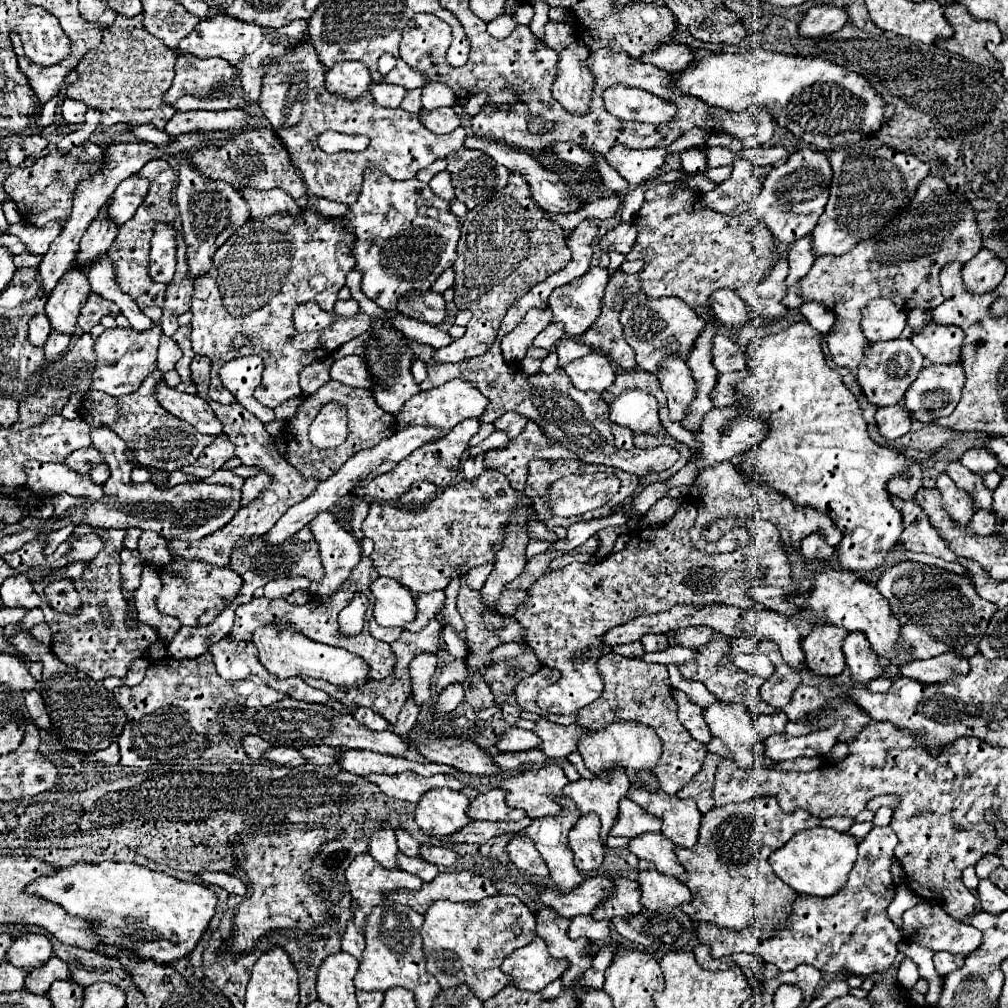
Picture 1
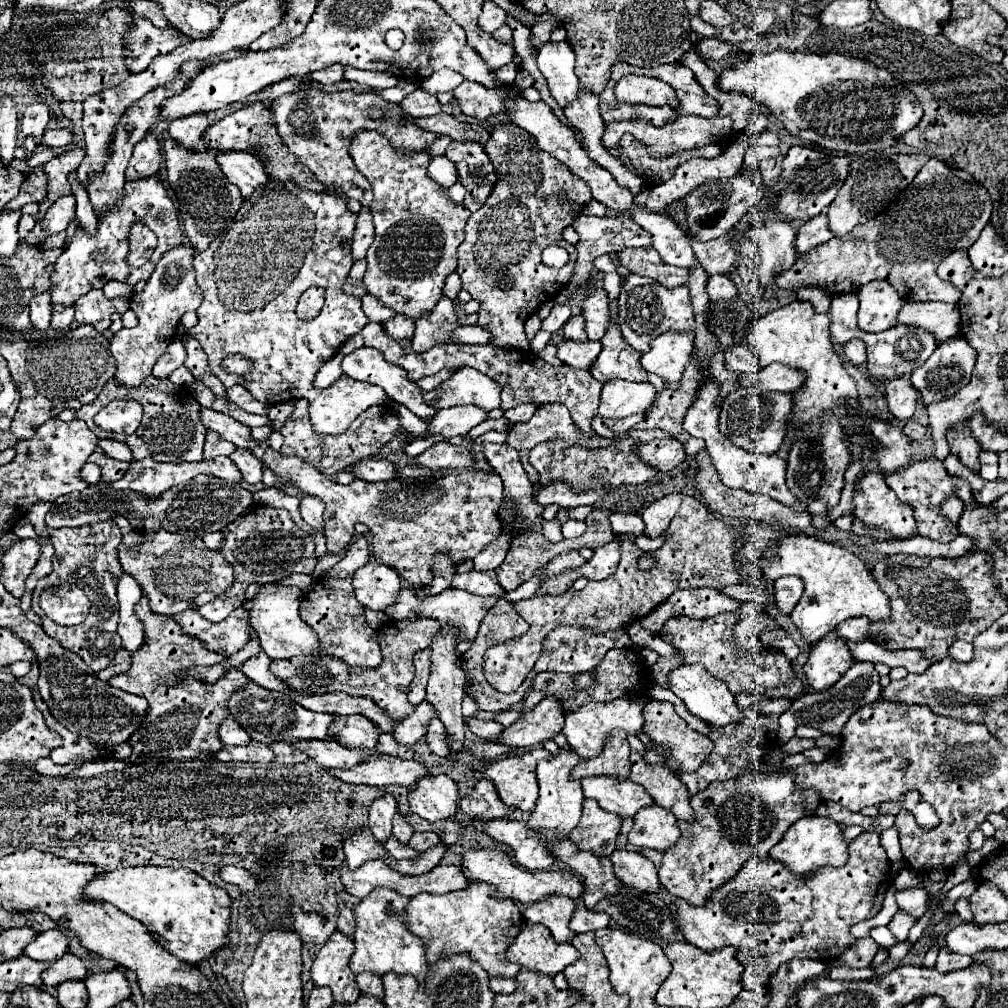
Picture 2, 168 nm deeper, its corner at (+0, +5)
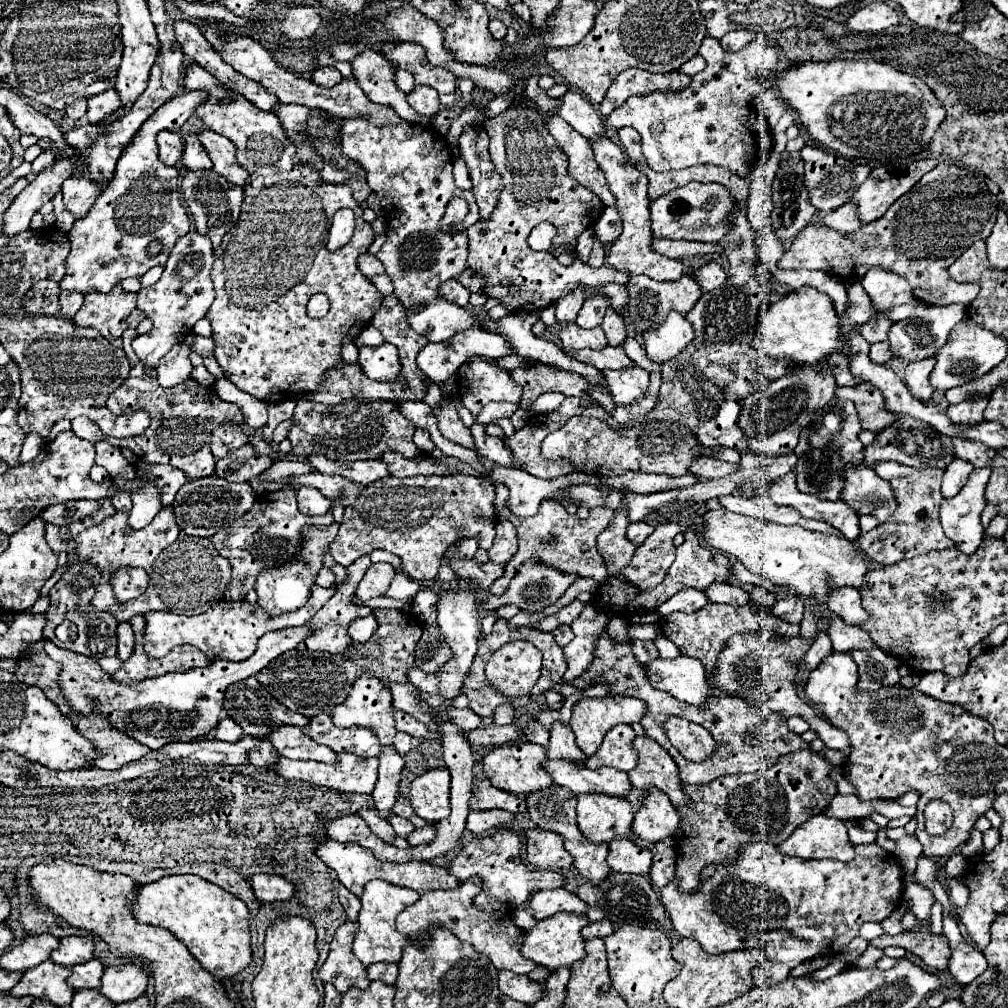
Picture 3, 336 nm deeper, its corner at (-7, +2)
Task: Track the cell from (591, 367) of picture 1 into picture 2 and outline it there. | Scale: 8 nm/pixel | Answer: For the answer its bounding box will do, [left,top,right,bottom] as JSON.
[557,340,601,370]

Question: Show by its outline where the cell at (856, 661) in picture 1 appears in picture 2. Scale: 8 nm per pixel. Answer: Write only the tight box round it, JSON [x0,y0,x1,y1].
[837,618,869,642]

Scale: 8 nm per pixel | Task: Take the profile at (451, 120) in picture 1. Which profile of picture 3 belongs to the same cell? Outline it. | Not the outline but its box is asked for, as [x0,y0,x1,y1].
[406,85,440,117]

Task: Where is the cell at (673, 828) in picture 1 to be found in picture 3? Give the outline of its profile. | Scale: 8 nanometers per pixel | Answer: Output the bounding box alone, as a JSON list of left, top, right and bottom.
[628,735,690,807]

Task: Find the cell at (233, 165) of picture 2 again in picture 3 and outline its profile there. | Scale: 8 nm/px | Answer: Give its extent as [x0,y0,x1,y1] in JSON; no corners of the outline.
[198,129,248,185]

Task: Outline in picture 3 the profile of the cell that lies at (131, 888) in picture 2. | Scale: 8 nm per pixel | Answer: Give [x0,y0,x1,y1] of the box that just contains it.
[132,875,252,981]

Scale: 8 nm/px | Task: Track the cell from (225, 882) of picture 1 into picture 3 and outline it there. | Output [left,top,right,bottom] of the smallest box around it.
[250,875,296,903]

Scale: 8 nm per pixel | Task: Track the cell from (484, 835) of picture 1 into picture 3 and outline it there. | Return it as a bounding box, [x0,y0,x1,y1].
[392,795,414,819]

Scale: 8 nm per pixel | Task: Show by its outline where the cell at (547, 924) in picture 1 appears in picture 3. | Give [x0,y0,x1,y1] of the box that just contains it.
[528,887,588,919]

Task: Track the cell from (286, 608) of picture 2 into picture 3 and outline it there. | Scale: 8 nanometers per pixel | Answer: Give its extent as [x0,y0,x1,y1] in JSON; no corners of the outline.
[256,523,338,615]

